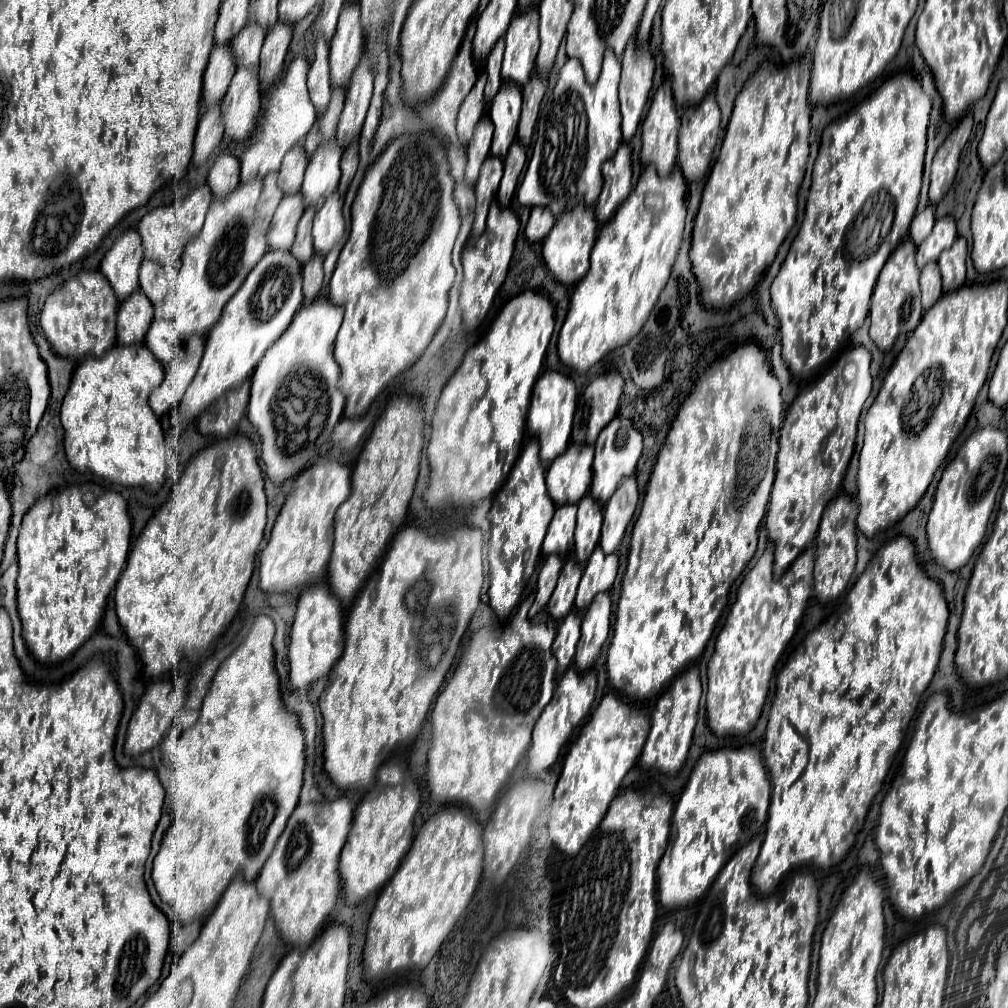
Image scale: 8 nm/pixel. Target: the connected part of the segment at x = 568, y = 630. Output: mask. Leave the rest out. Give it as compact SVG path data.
M573 609L557 627L557 637L553 643L553 655L557 659L557 673L561 675L569 665L573 665L575 647L581 631L581 613Z

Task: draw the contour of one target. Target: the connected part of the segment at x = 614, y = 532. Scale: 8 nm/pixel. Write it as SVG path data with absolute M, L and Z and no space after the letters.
M635 475L625 477L625 481L621 481L621 485L615 489L613 497L604 506L601 549L605 553L613 553L619 547L623 533L635 513L637 501L639 501L639 493L637 493Z

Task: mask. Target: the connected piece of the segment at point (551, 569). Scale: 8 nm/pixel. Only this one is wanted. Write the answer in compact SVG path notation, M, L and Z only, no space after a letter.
M553 555L553 557L545 559L545 563L543 563L543 567L539 571L539 579L537 579L537 595L535 595L535 601L533 601L533 607L531 607L533 615L547 605L547 601L549 601L549 597L551 597L555 585L557 585L561 567L563 567L561 557Z

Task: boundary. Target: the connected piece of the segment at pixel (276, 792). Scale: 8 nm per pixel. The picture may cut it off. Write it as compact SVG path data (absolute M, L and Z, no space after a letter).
M259 615L255 617L247 637L243 639L243 643L221 663L217 675L213 677L213 683L203 699L203 705L201 705L201 713L199 713L199 719L193 727L189 727L187 731L181 733L181 737L175 741L173 749L165 755L165 761L169 763L171 767L171 783L169 783L169 789L171 789L171 795L173 795L173 811L171 811L171 827L167 829L165 837L163 837L163 843L161 843L161 849L159 853L155 855L153 859L153 869L151 869L151 877L155 881L155 889L159 893L159 897L169 903L175 913L179 915L179 921L181 923L191 923L193 919L199 919L201 915L205 915L205 911L209 911L211 907L215 907L215 903L219 901L219 897L223 895L225 887L229 885L229 881L233 879L233 875L237 873L237 869L241 867L241 863L247 859L247 835L249 835L249 823L269 823L267 827L267 839L279 839L279 835L283 833L285 829L285 823L289 819L289 815L293 813L297 801L299 801L299 791L301 791L301 785L303 785L303 767L305 767L305 741L303 741L303 729L301 729L301 723L299 723L299 717L291 711L287 711L285 703L283 703L283 697L279 693L279 675L275 671L275 653L273 653L273 635L275 635L275 625L273 625L273 619L267 617L267 615Z

